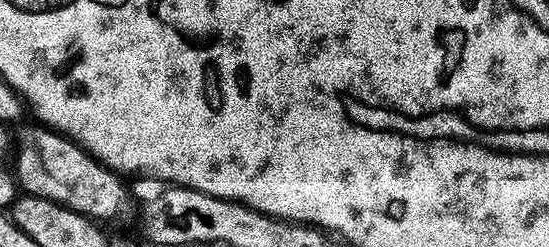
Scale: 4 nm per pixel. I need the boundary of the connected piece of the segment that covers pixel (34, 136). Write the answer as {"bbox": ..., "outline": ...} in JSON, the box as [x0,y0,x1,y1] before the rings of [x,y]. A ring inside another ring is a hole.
{"bbox":[16,123,136,223],"outline":[[[36,123],[26,124],[18,127],[20,129],[18,137],[16,133],[17,142],[19,139],[22,146],[34,146],[40,152],[40,163],[45,175],[21,178],[20,185],[25,194],[56,202],[98,223],[116,221],[120,218],[124,221],[131,219],[136,205],[132,202],[132,193],[124,185],[125,180],[121,176],[105,168],[63,134]]]}

